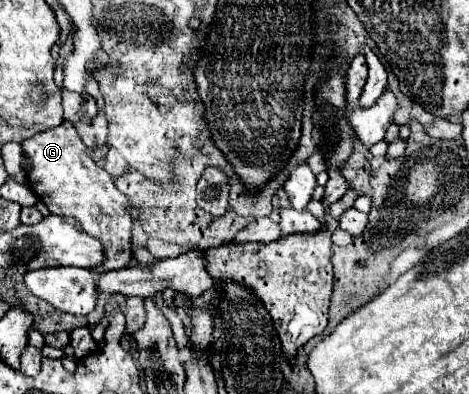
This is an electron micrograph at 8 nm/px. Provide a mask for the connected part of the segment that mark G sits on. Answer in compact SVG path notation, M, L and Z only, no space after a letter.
M64 120L60 126L54 126L46 132L36 134L34 138L24 140L22 150L32 160L28 184L36 192L36 196L48 206L52 214L76 218L86 234L98 238L106 248L106 260L102 266L96 266L94 272L104 274L130 266L130 262L134 260L130 242L134 218L130 214L130 202L120 190L116 190L112 176L88 156L86 146L80 140L72 122Z

